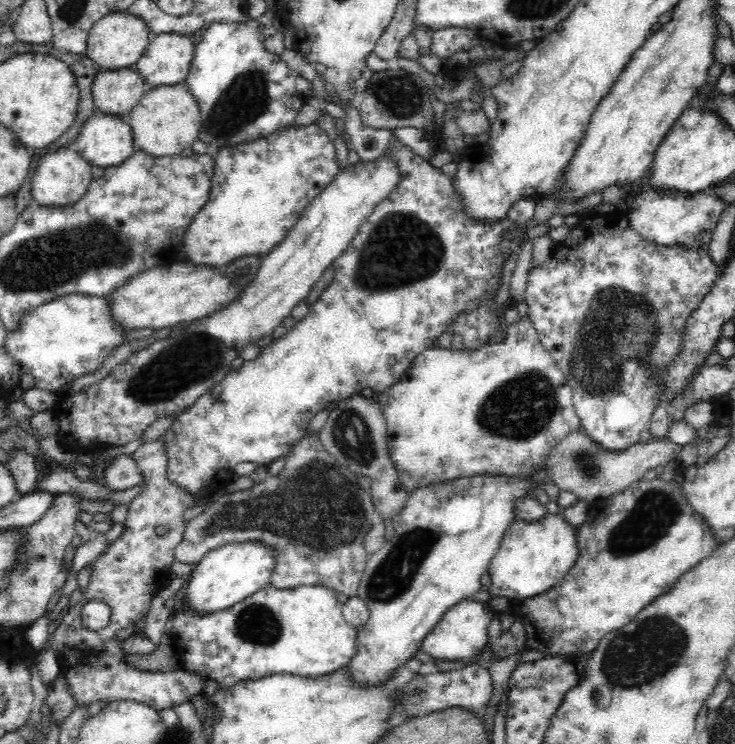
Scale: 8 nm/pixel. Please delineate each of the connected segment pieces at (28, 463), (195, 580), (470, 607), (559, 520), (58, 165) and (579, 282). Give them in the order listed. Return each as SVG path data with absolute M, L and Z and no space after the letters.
M14 447L6 451L8 456L8 470L13 474L18 485L18 497L33 493L37 488L37 466L34 464L32 453L28 453L24 447Z
M236 542L217 546L196 565L186 589L188 608L194 613L216 613L217 610L226 610L244 598L257 593L264 588L271 579L275 567L275 550L271 546L260 542Z
M472 598L461 600L452 609L446 610L441 620L424 637L421 648L432 658L442 658L442 660L470 659L470 656L474 656L490 640L487 628L495 614L496 612L486 602L474 601Z
M561 512L547 513L542 520L526 522L516 518L503 534L502 542L487 570L491 578L488 591L493 596L522 600L550 590L574 566L579 544L575 527L568 523Z
M62 146L56 152L45 154L34 172L32 178L32 200L35 205L66 207L74 205L78 198L88 190L89 184L93 181L90 173L91 164L80 156L80 153L73 146Z
M606 209L603 214L580 218L568 237L555 244L547 262L530 270L525 291L526 315L573 390L581 429L608 450L636 444L640 432L655 418L661 406L656 377L679 354L687 319L718 277L718 267L707 250L643 241L631 229L627 213Z

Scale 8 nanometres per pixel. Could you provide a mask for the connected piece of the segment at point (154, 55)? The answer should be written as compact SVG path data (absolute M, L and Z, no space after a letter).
M168 32L152 37L144 54L135 62L134 67L144 77L146 90L160 85L177 85L188 78L195 45L189 35Z

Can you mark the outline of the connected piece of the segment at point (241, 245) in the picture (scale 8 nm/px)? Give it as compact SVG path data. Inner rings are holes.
M284 125L276 132L253 141L241 141L230 147L221 147L213 153L213 177L210 201L202 207L184 232L182 250L194 264L224 268L240 256L263 257L274 250L298 223L306 207L336 178L341 171L334 141L318 125Z

